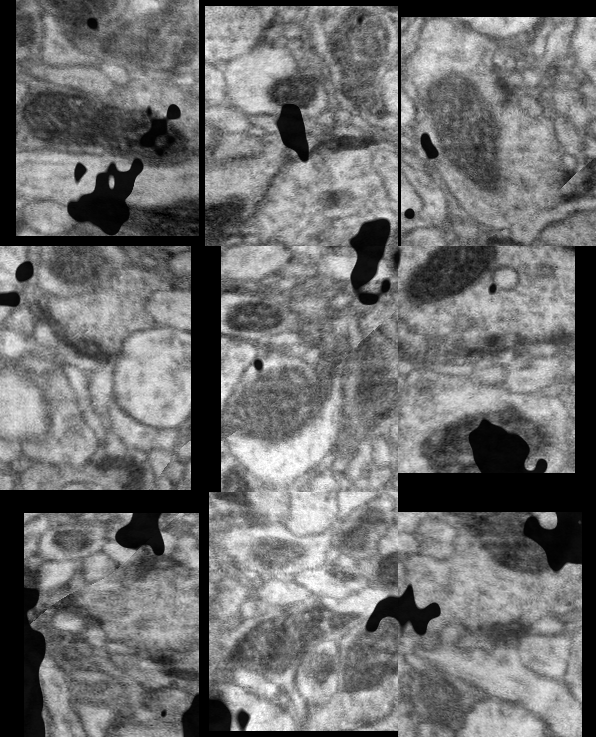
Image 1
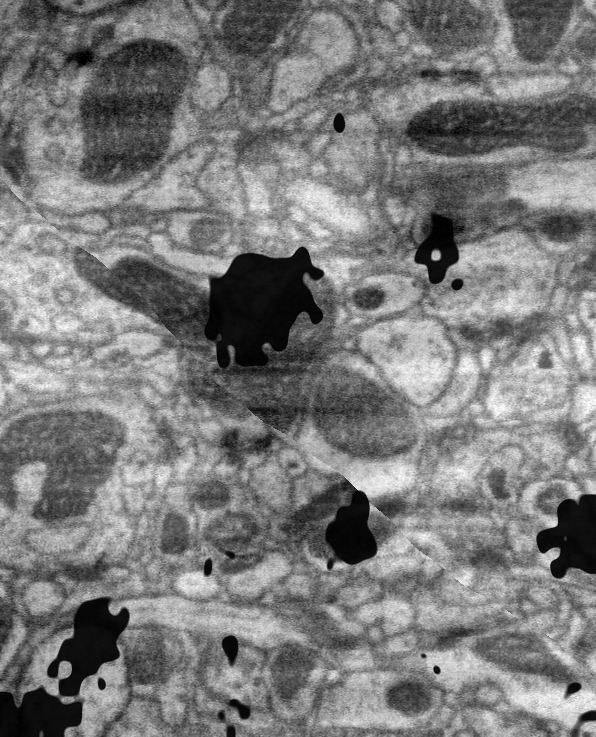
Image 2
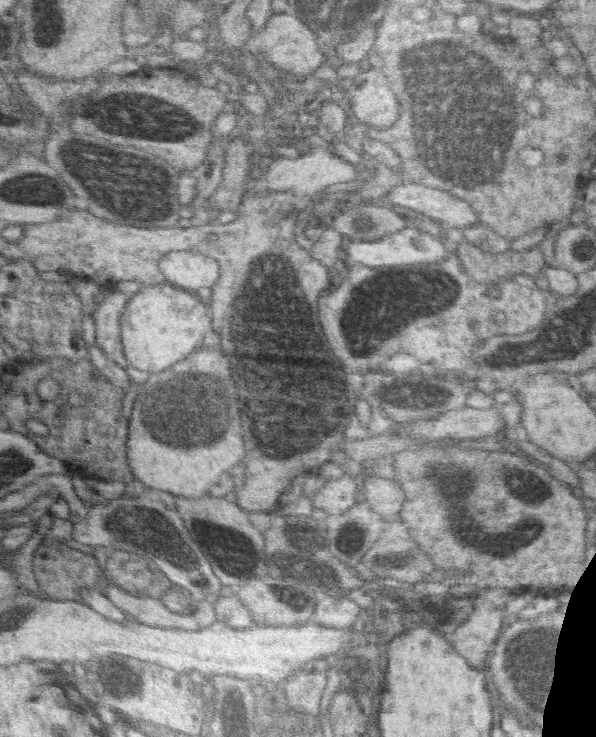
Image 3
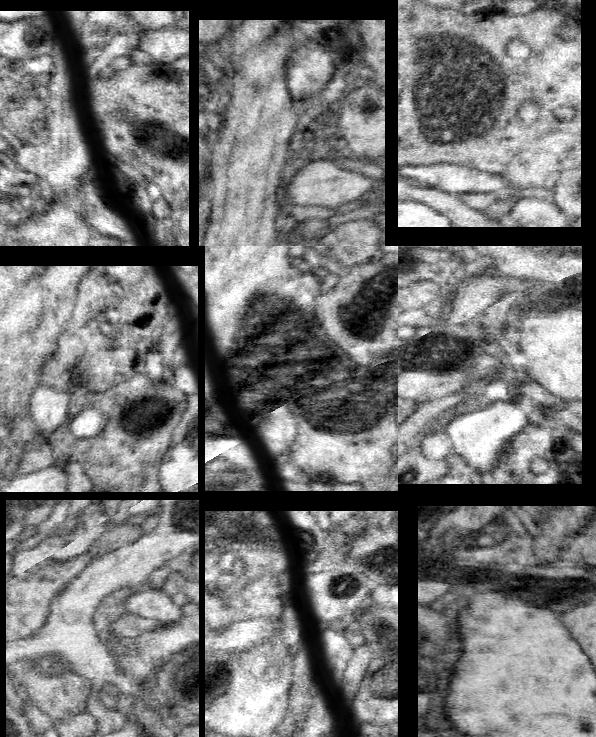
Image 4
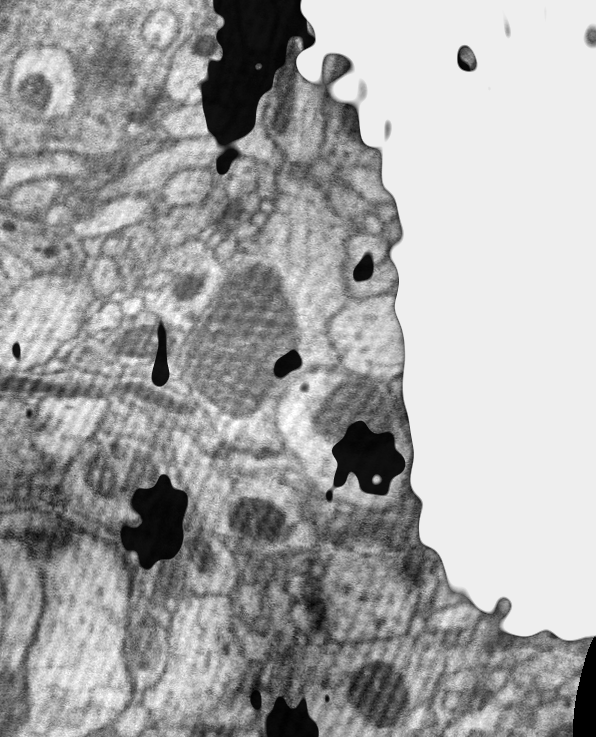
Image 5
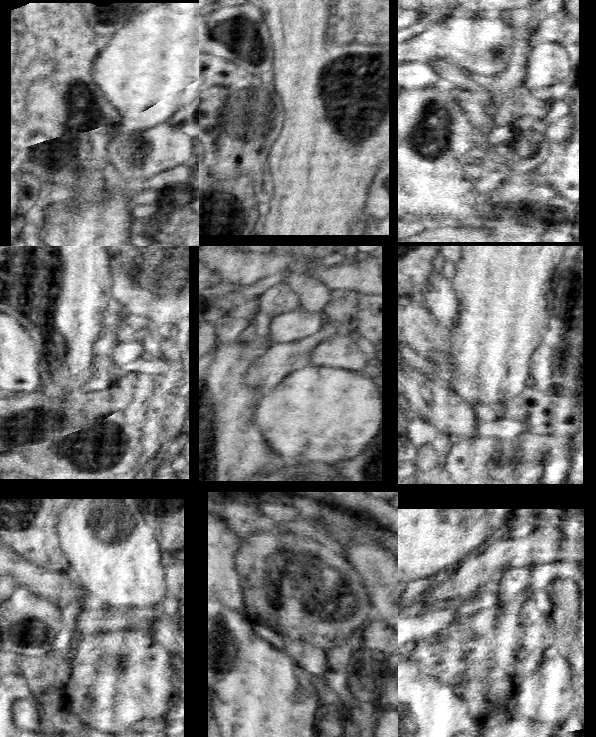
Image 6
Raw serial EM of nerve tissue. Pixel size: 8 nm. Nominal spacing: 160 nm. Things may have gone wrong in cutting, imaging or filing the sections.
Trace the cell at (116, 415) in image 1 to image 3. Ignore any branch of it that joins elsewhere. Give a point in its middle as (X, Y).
(109, 339)

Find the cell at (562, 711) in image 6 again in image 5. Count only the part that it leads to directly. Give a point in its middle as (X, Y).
(195, 68)

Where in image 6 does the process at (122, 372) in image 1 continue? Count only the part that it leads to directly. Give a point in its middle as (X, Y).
(323, 411)

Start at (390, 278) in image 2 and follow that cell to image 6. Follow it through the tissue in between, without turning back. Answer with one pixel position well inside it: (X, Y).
(290, 326)

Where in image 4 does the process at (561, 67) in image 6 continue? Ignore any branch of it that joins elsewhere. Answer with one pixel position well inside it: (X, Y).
(356, 237)

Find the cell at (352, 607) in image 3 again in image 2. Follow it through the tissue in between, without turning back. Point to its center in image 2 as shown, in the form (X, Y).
(196, 584)

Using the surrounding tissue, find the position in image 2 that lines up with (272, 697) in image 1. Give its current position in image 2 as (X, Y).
(346, 682)

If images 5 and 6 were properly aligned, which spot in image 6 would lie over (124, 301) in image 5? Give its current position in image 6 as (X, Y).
(484, 156)

